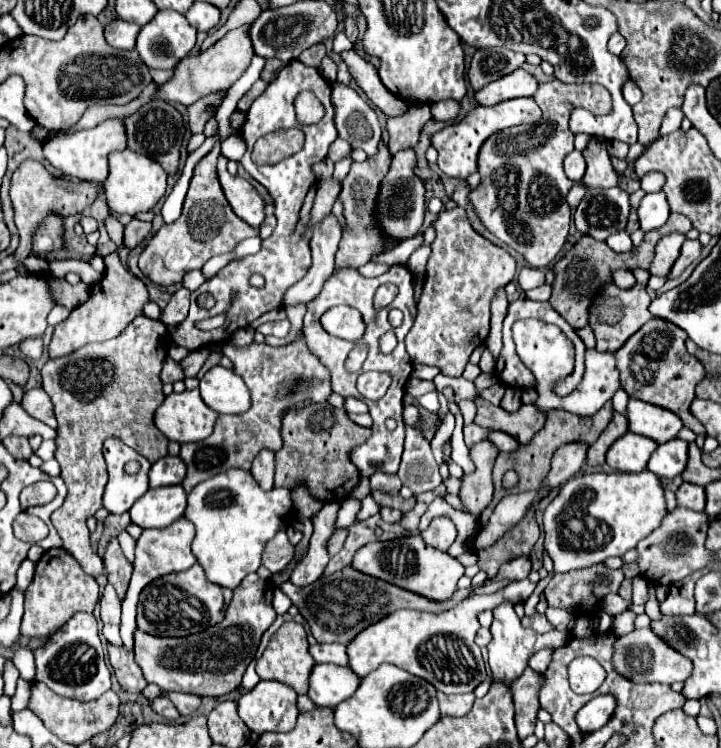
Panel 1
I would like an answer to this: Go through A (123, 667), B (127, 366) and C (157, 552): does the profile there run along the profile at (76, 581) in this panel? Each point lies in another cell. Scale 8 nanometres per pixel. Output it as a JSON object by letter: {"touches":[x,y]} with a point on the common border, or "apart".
{"A":"apart","B":{"touches":[77,563]},"C":"apart"}

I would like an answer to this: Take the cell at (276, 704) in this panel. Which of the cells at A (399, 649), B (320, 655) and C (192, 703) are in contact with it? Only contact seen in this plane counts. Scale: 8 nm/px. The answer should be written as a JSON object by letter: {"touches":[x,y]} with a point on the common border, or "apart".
{"A":"apart","B":"apart","C":"apart"}

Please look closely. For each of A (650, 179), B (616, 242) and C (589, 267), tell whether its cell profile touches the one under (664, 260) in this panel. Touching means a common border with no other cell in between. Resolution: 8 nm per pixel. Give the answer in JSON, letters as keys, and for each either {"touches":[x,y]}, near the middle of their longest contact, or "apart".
{"A":"apart","B":"apart","C":{"touches":[657,242]}}

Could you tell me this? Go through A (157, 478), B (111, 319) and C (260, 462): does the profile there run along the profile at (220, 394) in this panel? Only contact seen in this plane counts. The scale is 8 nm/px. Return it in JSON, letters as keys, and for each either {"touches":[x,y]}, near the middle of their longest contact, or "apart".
{"A":"apart","B":"apart","C":"apart"}

